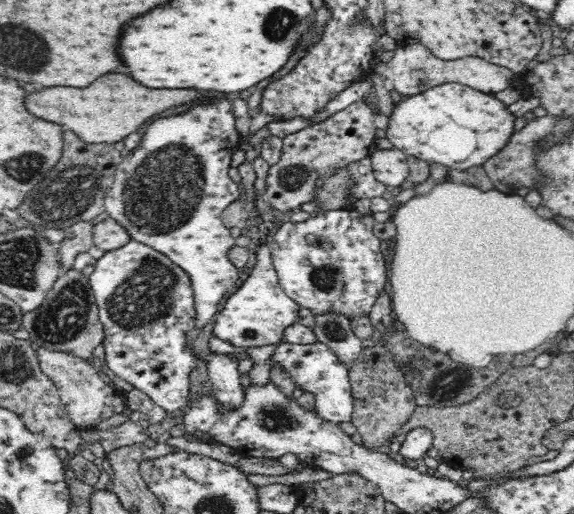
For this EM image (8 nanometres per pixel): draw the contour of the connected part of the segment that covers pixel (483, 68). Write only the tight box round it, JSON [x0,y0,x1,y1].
[376,44,515,97]

